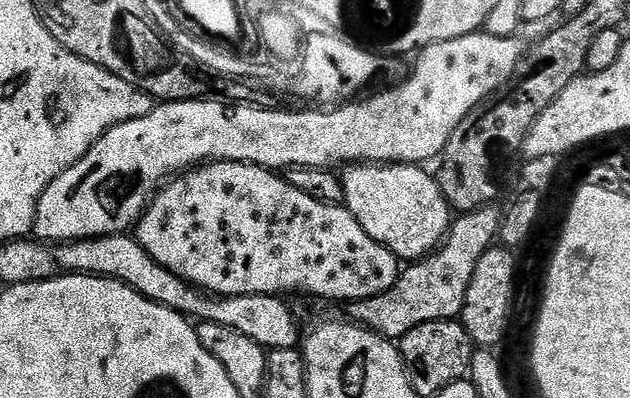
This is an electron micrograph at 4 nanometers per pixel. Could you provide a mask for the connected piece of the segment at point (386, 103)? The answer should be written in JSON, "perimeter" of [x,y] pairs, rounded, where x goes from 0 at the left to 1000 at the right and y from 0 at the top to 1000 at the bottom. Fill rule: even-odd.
{"perimeter":[[[763,73],[744,88],[721,93],[714,103],[686,108],[681,118],[665,121],[659,141],[660,161],[643,209],[635,209],[592,249],[573,246],[525,274],[508,274],[514,279],[438,279],[432,269],[365,259],[348,244],[281,259],[256,256],[243,266],[232,294],[219,294],[213,304],[176,319],[143,372],[137,394],[130,394],[117,415],[111,415],[105,435],[79,455],[57,518],[51,568],[56,598],[73,611],[114,611],[119,601],[148,601],[208,583],[241,508],[243,490],[262,455],[321,410],[371,405],[410,415],[440,435],[456,432],[460,420],[540,425],[548,415],[573,410],[679,415],[684,399],[687,407],[703,389],[708,354],[714,354],[714,334],[721,334],[721,324],[727,324],[727,314],[740,304],[748,279],[773,261],[775,239],[786,241],[798,231],[821,196],[819,176],[827,176],[829,168],[829,126],[825,128],[822,101],[819,88],[784,93]]]}

